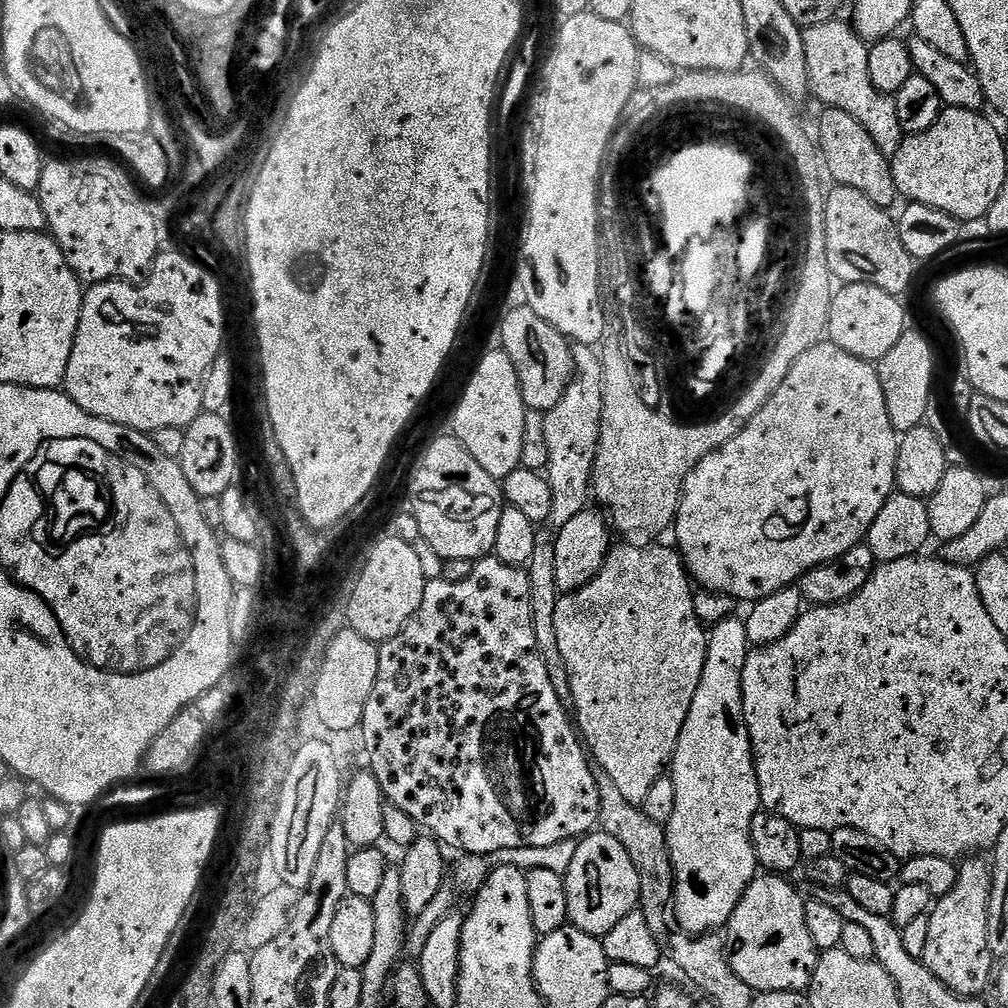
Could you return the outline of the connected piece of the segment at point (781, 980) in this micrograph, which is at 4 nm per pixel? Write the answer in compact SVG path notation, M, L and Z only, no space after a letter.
M760 874L742 894L726 925L728 961L753 992L794 990L803 992L812 982L818 949L806 930L805 897L796 893L791 879L780 874Z

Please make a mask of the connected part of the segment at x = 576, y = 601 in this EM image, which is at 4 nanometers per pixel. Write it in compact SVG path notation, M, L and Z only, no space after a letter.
M640 542L620 544L609 551L604 559L602 570L586 586L577 592L565 592L561 595L558 606L554 610L554 630L558 634L558 650L566 662L566 670L570 678L572 698L571 707L574 709L574 724L594 761L596 768L606 770L610 778L614 778L614 786L622 793L622 798L631 804L643 805L646 794L660 776L669 771L672 755L678 746L678 738L682 734L682 722L686 722L686 714L690 714L690 702L694 702L694 693L698 690L698 682L702 678L702 666L706 666L706 650L708 649L708 632L700 625L700 616L696 613L696 600L692 597L693 581L688 569L684 567L684 558L675 547L663 548L656 544L653 548L643 548Z

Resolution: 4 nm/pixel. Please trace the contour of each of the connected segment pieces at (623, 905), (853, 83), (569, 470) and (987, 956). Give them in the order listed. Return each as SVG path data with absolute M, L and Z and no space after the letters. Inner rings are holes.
M602 830L593 831L577 843L574 862L570 862L564 881L571 927L591 936L603 938L626 914L637 911L640 903L638 870L626 854L626 846Z
M837 18L803 29L808 90L813 97L816 95L821 100L824 108L846 110L850 118L862 122L866 134L874 138L878 150L890 158L898 154L898 146L902 146L906 135L902 130L902 122L898 122L896 98L879 92L874 88L874 82L870 82L869 45L855 27L845 20Z
M576 344L572 353L576 359L576 376L570 382L566 394L550 411L544 413L546 447L549 462L546 475L550 482L550 494L554 494L554 510L548 524L558 530L589 507L592 491L594 458L598 454L598 438L602 426L602 378L601 353L587 344ZM589 496L589 500L588 500Z
M968 858L959 865L955 886L935 901L927 918L930 931L923 964L950 990L963 996L979 997L988 987L994 957L988 948L988 911L992 893L992 869L989 861Z

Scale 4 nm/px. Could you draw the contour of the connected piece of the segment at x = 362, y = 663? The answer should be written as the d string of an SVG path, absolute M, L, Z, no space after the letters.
M352 627L342 629L330 643L326 652L322 670L318 673L317 686L314 688L311 703L316 706L316 716L324 728L332 732L356 732L362 722L362 714L366 710L366 702L370 699L370 690L374 690L374 682L378 682L378 658L380 649L373 640L362 638Z

